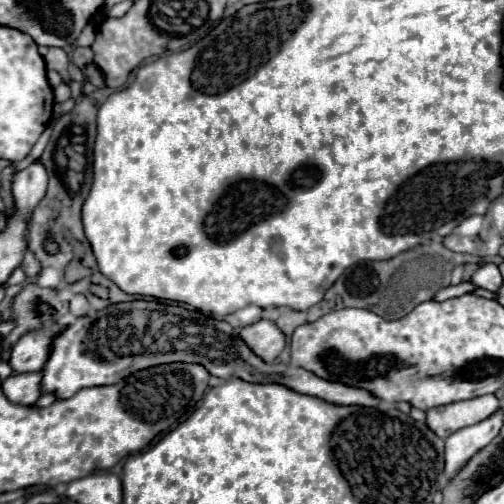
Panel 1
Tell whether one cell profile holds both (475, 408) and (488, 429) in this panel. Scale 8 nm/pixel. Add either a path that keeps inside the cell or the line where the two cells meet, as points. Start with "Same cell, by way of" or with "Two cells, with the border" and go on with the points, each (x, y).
Two cells, with the border (444, 441), (453, 432), (457, 432), (457, 430), (467, 426), (473, 426), (473, 424), (478, 424), (484, 419), (490, 418), (495, 412), (500, 411)

